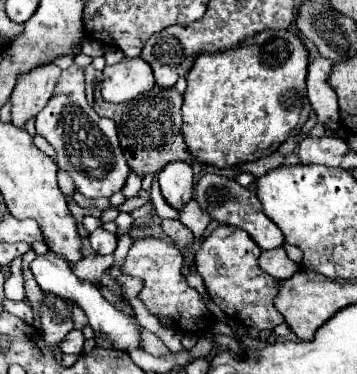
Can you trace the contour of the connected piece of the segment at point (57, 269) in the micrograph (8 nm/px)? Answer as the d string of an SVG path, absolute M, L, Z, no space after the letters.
M48 252L46 256L38 256L38 258L30 264L30 270L32 270L36 282L40 284L40 288L42 288L44 292L50 292L50 294L56 294L56 296L60 296L60 298L66 298L66 300L74 302L78 308L84 310L84 314L88 316L88 322L90 322L90 326L92 326L92 330L94 330L94 336L96 336L98 346L116 348L116 350L124 350L124 352L130 352L130 350L140 348L140 324L136 322L136 318L120 312L114 304L110 304L110 302L100 294L100 290L96 288L96 284L86 282L86 280L80 280L80 278L70 270L70 264L64 262L62 256L54 254L54 252Z

